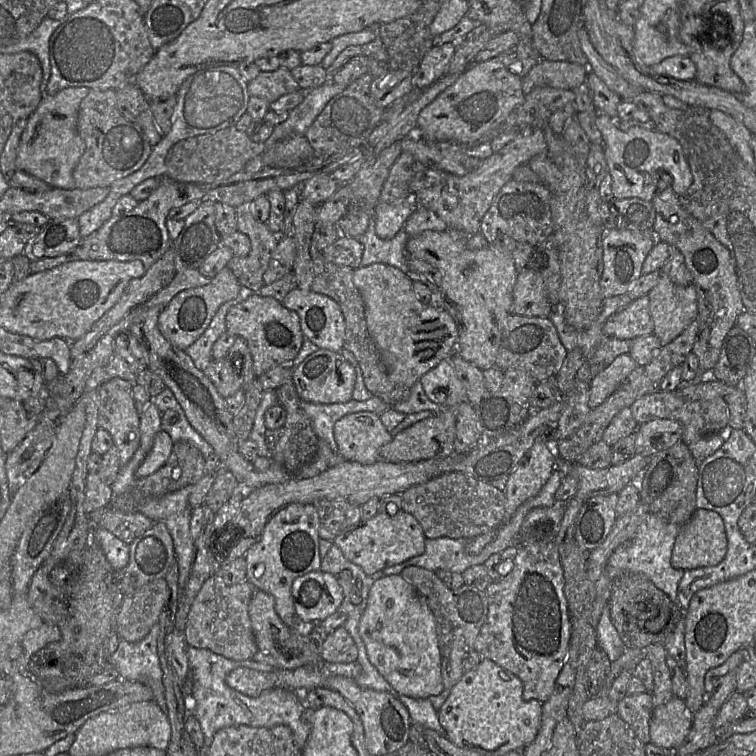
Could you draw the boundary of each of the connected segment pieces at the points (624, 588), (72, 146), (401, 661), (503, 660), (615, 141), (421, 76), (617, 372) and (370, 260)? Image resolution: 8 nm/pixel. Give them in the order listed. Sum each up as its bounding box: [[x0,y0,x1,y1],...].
[[608,573,685,649],[16,87,89,189],[358,574,444,699],[474,542,571,702],[596,112,693,201],[412,43,455,89],[588,354,638,409],[358,217,410,275]]

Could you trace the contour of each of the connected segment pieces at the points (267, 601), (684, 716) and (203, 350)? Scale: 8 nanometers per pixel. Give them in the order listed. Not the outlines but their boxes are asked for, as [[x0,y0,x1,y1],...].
[[248,589,322,670],[650,697,692,750],[184,286,257,372]]

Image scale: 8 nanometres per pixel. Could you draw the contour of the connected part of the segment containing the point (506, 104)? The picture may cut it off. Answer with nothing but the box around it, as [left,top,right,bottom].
[416,57,524,143]

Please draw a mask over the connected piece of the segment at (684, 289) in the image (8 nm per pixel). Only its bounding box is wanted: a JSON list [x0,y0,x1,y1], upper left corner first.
[648,274,698,346]

